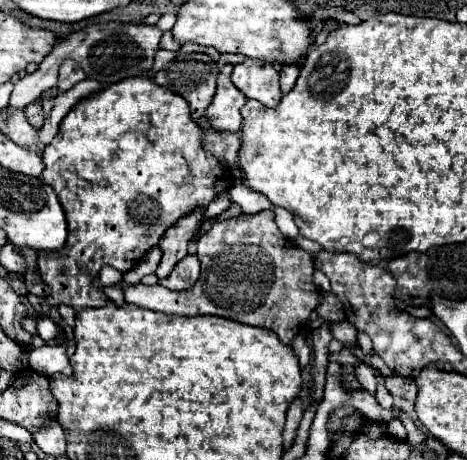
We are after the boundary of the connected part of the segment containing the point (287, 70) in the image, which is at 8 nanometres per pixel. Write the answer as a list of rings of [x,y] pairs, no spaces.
[[[282,66],[280,68],[280,88],[282,88],[282,92],[284,94],[288,94],[292,88],[294,88],[294,82],[296,82],[296,78],[298,78],[298,72],[300,72],[300,68],[298,66]]]

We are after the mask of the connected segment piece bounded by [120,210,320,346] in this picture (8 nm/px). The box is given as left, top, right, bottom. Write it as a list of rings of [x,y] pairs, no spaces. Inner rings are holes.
[[[270,210],[216,222],[200,238],[196,254],[202,262],[202,272],[192,288],[174,292],[162,284],[120,284],[126,302],[164,314],[210,314],[250,326],[270,328],[288,346],[308,322],[310,312],[318,306],[320,292],[312,282],[312,256],[282,236]]]

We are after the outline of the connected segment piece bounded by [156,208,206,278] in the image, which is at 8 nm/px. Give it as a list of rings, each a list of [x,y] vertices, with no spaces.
[[[196,208],[188,214],[184,214],[174,226],[170,226],[164,236],[160,238],[160,248],[162,248],[162,260],[156,270],[158,278],[166,278],[174,264],[180,262],[188,254],[188,242],[194,236],[194,230],[200,226],[204,220],[204,208]]]

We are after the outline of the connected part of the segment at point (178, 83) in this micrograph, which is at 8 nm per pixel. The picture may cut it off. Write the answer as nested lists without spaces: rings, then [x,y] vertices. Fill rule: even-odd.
[[[178,54],[158,70],[154,82],[180,94],[190,104],[190,114],[200,120],[206,106],[212,102],[216,90],[218,66],[212,58],[204,54]]]

